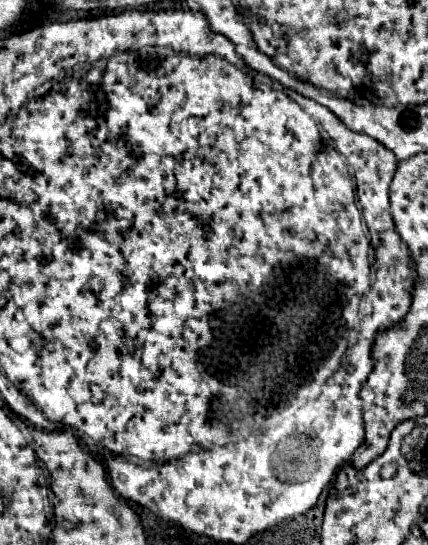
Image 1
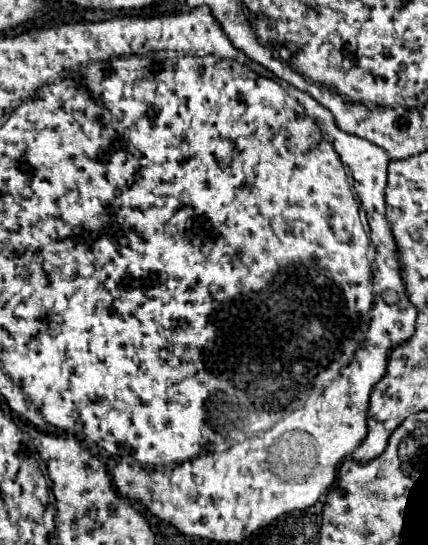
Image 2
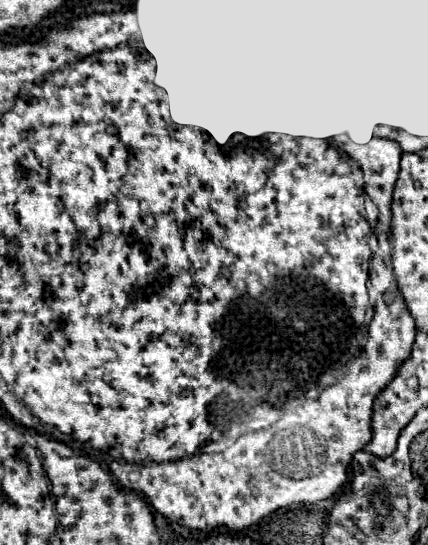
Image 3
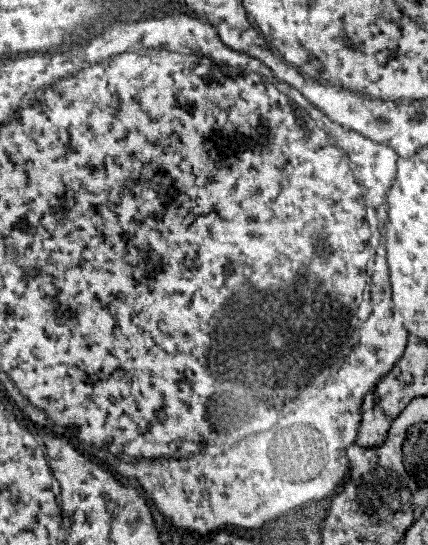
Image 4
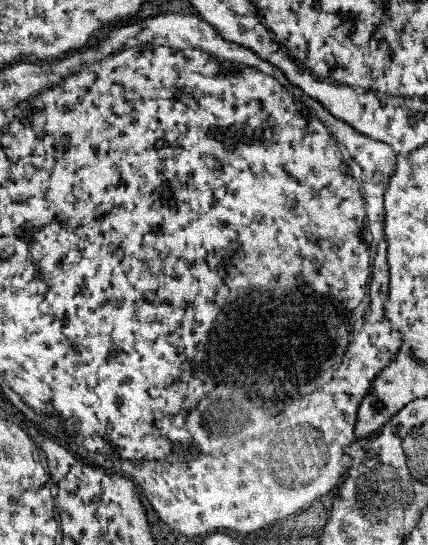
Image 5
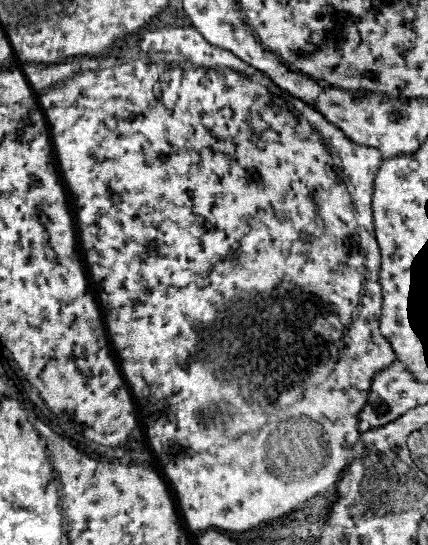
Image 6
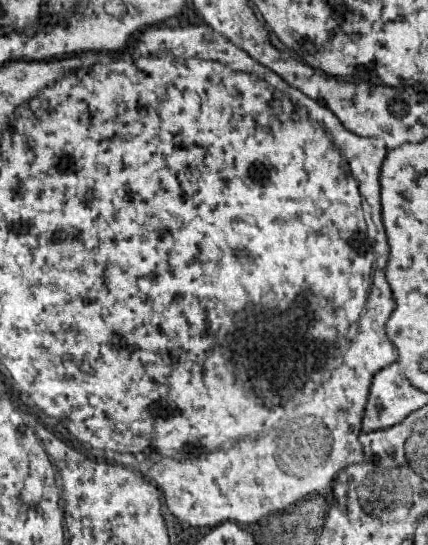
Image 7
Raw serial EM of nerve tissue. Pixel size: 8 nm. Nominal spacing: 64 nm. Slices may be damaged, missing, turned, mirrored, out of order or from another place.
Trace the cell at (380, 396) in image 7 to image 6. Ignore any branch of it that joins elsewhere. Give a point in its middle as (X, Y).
(396, 391)

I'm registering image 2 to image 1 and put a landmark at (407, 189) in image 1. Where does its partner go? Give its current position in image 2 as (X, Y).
(401, 190)

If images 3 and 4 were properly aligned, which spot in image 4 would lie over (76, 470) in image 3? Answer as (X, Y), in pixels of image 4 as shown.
(77, 467)

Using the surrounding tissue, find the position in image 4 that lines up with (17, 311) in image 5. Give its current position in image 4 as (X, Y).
(24, 306)

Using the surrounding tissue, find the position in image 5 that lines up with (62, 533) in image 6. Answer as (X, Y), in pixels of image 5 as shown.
(58, 531)

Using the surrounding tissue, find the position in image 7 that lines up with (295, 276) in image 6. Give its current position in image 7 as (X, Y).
(303, 280)

